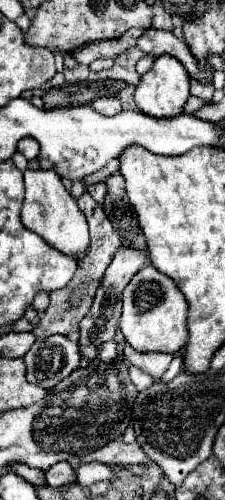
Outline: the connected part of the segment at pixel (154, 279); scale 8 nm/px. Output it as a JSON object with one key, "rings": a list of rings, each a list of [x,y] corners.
{"rings":[[[145,265],[147,269],[141,269],[133,275],[129,285],[123,291],[123,315],[119,321],[119,329],[125,337],[125,341],[141,353],[179,353],[187,339],[187,301],[183,293],[177,289],[171,279],[157,271],[153,265]]]}

